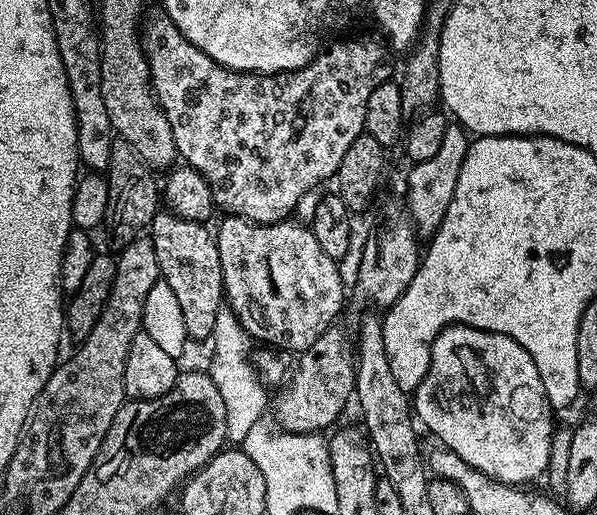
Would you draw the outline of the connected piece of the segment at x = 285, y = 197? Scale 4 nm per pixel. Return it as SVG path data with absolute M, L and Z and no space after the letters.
M159 18L148 28L148 55L150 57L150 82L154 85L154 95L158 97L163 111L166 112L168 122L172 126L172 138L177 155L182 158L187 165L196 168L211 182L211 191L214 193L215 205L226 207L229 213L245 216L248 220L253 220L259 224L274 224L277 220L287 219L290 212L302 200L302 195L309 188L317 186L321 180L328 176L333 177L340 166L340 158L348 151L348 146L356 142L356 138L363 135L366 123L364 114L368 106L368 98L372 90L380 83L378 76L378 63L382 60L382 52L374 44L365 44L362 40L346 40L343 44L334 44L330 49L327 47L321 51L315 60L306 64L303 68L296 69L295 72L275 72L273 74L259 74L257 72L233 72L230 68L220 66L208 54L201 52L172 21Z

